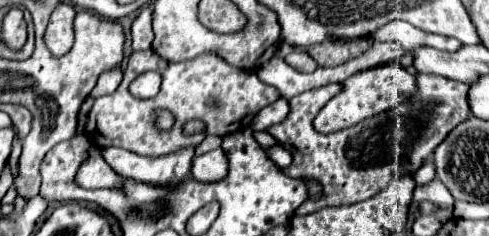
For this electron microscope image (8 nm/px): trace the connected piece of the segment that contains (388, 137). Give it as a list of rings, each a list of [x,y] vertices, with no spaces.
[[[422,73],[416,75],[416,83],[418,83],[418,93],[416,93],[416,97],[412,97],[412,101],[404,101],[404,103],[396,105],[392,111],[374,115],[370,119],[360,121],[358,125],[340,129],[330,135],[318,133],[314,129],[312,121],[318,115],[318,111],[324,107],[324,103],[340,91],[340,85],[326,85],[326,87],[312,89],[312,91],[306,91],[306,93],[300,93],[300,95],[288,99],[288,103],[292,105],[292,113],[288,115],[288,119],[280,121],[280,125],[272,125],[272,129],[266,129],[292,155],[292,163],[288,168],[282,169],[282,172],[293,178],[312,179],[322,185],[322,195],[310,197],[308,201],[304,201],[300,205],[298,213],[308,215],[312,211],[318,211],[320,207],[340,207],[340,205],[360,203],[360,201],[376,195],[378,191],[382,191],[394,177],[414,175],[416,169],[424,163],[424,159],[430,157],[434,153],[434,149],[446,139],[446,135],[456,125],[460,125],[462,121],[468,119],[468,115],[470,115],[470,107],[468,107],[468,99],[466,99],[468,85],[440,77],[440,75],[422,75]]]

